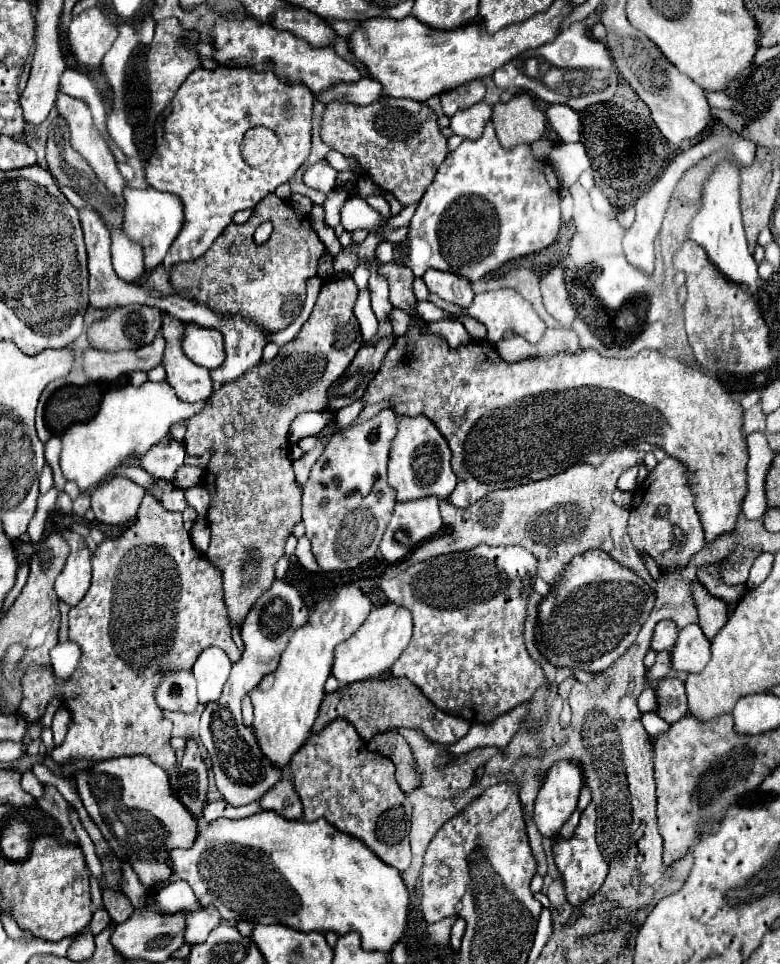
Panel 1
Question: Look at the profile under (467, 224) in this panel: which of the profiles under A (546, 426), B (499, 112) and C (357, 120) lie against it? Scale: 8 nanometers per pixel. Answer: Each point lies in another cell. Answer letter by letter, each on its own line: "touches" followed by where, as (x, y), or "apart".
A: touches (411, 270)
B: touches (501, 143)
C: touches (433, 177)

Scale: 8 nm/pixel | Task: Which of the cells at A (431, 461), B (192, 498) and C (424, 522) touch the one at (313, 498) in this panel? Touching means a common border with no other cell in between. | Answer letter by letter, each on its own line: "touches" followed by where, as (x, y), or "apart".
A: touches (388, 462)
B: apart
C: touches (384, 528)

